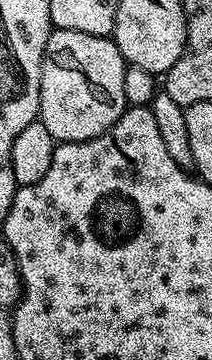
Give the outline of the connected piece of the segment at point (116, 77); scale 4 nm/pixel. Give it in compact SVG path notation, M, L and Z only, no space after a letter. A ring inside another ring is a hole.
M54 29L41 61L41 113L39 120L58 143L86 142L107 132L127 108L123 96L123 72L127 63L112 37L87 36L87 32Z

